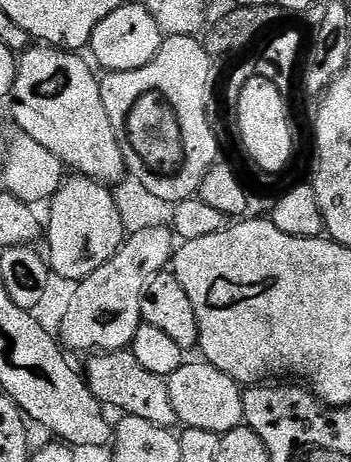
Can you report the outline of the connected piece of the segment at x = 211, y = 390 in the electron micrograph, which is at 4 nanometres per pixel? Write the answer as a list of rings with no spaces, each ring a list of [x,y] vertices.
[[[205,359],[197,360],[187,360],[166,383],[179,422],[188,429],[200,427],[200,431],[212,431],[219,435],[239,428],[244,415],[243,386],[224,375],[224,371],[212,367]]]

